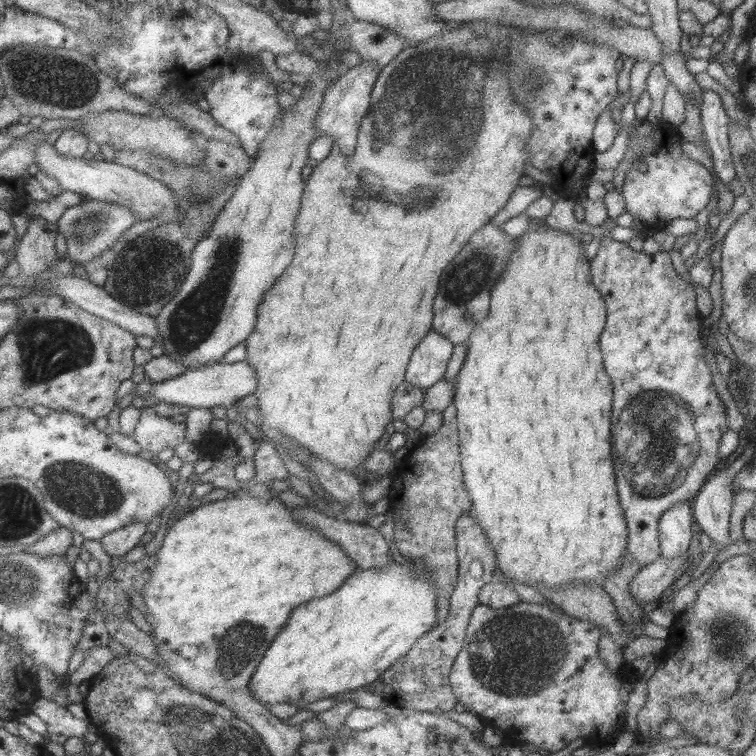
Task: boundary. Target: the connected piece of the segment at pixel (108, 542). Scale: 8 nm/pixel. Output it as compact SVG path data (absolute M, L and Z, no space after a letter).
M133 522L108 533L101 538L103 549L110 556L124 557L132 548L140 545L140 541L149 538L146 523Z

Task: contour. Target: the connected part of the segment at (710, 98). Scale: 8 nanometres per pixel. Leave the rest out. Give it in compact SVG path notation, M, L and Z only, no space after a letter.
M702 90L700 120L705 140L712 151L712 160L717 176L728 187L737 177L737 170L731 155L728 127L731 118L727 116L720 95L713 90Z

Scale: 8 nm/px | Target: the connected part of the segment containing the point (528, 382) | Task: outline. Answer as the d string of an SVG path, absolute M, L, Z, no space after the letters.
M538 227L532 230L528 230L523 235L517 237L516 250L510 253L510 260L508 260L508 266L504 270L504 274L500 276L500 280L496 282L492 294L490 294L490 312L488 312L488 318L484 322L478 323L474 330L472 330L472 336L468 342L468 354L466 354L466 362L462 366L462 370L458 373L456 384L456 396L454 396L453 404L457 409L457 427L459 430L459 450L461 454L461 464L464 471L464 482L468 489L473 504L473 514L479 525L485 530L490 544L493 546L497 556L497 566L504 573L504 576L509 579L518 580L519 582L532 584L538 584L538 582L544 583L546 586L558 586L569 585L574 581L596 581L599 582L610 571L615 571L619 564L622 562L623 554L627 551L628 546L628 527L626 524L626 517L624 516L623 508L620 506L619 494L617 491L617 480L614 474L614 466L612 466L612 442L610 442L610 412L612 412L612 382L604 370L604 364L602 364L602 354L600 354L600 344L598 344L598 336L600 332L604 330L607 322L607 304L604 302L603 294L598 290L598 287L592 280L591 273L591 261L587 259L585 244L581 241L580 235L573 233L565 233L555 228Z

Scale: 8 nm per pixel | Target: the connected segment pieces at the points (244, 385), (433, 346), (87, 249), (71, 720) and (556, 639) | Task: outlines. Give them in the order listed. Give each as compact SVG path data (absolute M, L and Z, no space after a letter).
M246 361L233 364L214 363L204 366L204 369L186 369L184 374L168 381L152 382L152 388L148 392L148 396L144 397L144 401L150 402L158 399L160 403L168 402L168 404L180 404L180 406L190 406L190 408L196 409L230 408L246 396L254 394L258 387L258 379L254 368Z
M432 329L414 350L405 372L405 381L420 389L434 386L444 378L453 350L452 342Z
M84 199L81 204L65 209L57 221L57 229L66 240L66 258L73 264L84 265L118 242L136 221L134 211L128 205L98 199Z
M40 696L33 704L33 713L46 724L49 740L66 745L69 736L84 739L90 720L76 718L67 707Z
M519 601L513 606L504 608L492 608L490 606L479 604L473 610L466 634L462 650L454 659L452 668L450 669L449 681L456 695L456 698L471 713L478 715L484 724L490 724L502 730L514 734L516 740L524 740L534 744L536 747L547 750L550 753L562 750L573 740L581 738L583 744L588 745L597 751L602 746L609 747L616 738L627 730L626 726L626 703L628 699L624 699L622 695L622 684L635 678L634 672L625 664L625 667L619 671L608 669L608 665L600 657L600 640L601 630L594 623L571 617L566 613L556 612L546 606L546 604L532 604L532 602Z

